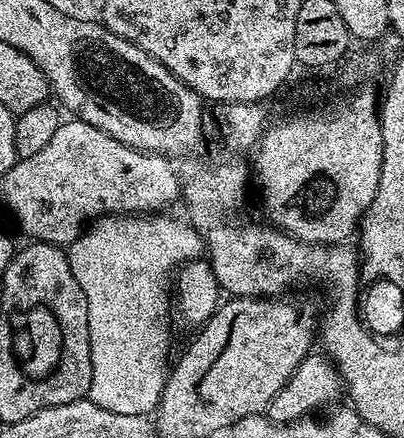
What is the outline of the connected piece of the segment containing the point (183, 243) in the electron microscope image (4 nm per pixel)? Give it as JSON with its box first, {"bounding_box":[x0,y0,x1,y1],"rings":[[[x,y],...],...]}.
{"bounding_box":[67,213,203,415],"rings":[[[146,213],[144,215],[102,215],[100,219],[88,224],[85,230],[75,242],[68,244],[67,258],[71,265],[71,273],[75,273],[75,281],[79,281],[79,289],[83,289],[83,297],[87,297],[87,325],[89,326],[89,348],[91,349],[91,385],[89,386],[88,398],[95,404],[99,405],[99,409],[111,409],[111,413],[127,413],[128,415],[149,415],[156,412],[160,405],[161,394],[164,391],[167,372],[171,367],[171,359],[169,355],[169,307],[171,311],[171,288],[175,283],[175,272],[184,267],[186,263],[192,263],[194,259],[202,258],[203,244],[201,234],[196,231],[193,224],[186,221],[184,218],[172,219],[169,213]]]}

